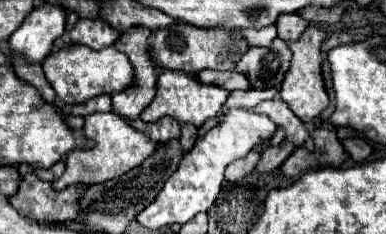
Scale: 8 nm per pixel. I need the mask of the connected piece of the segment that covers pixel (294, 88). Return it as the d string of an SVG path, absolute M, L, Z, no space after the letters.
M310 23L304 33L300 35L300 39L288 43L290 51L292 51L292 61L290 61L290 69L284 75L282 81L282 89L280 89L280 97L290 105L290 109L296 113L296 117L300 117L302 121L312 121L316 115L320 115L326 107L328 107L328 95L324 89L324 81L322 81L322 73L320 73L320 47L324 41L326 33Z

